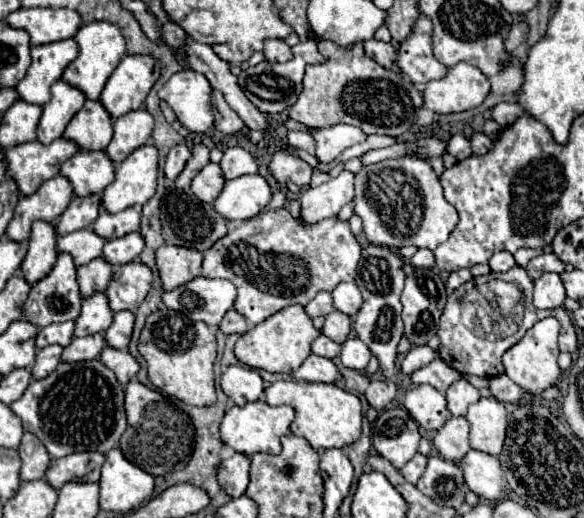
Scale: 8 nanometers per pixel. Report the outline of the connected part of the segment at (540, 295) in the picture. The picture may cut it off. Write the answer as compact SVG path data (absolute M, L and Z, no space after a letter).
M544 274L534 282L534 306L536 308L558 308L564 304L564 286L558 274Z

